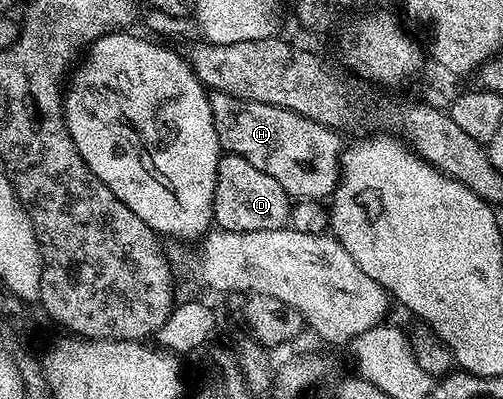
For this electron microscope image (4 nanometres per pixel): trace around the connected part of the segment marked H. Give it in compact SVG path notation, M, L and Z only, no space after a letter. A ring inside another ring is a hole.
M213 92L209 100L218 146L225 154L244 157L260 173L280 181L291 200L326 201L333 196L342 177L344 142L339 132L288 109L237 99L228 93Z

